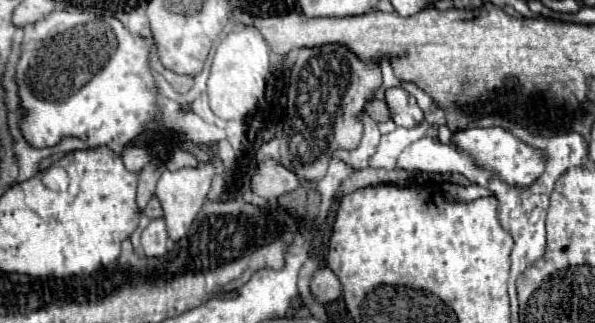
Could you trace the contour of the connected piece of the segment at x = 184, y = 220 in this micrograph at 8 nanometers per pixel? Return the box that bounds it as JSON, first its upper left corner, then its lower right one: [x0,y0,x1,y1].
[154,155,224,243]

